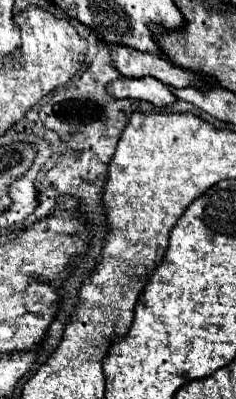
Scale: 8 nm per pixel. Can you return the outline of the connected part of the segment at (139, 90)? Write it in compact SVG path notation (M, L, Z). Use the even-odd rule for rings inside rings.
M121 77L107 85L107 91L117 99L141 99L153 103L155 107L171 107L177 99L165 83L157 79L143 77L143 79L127 79Z

